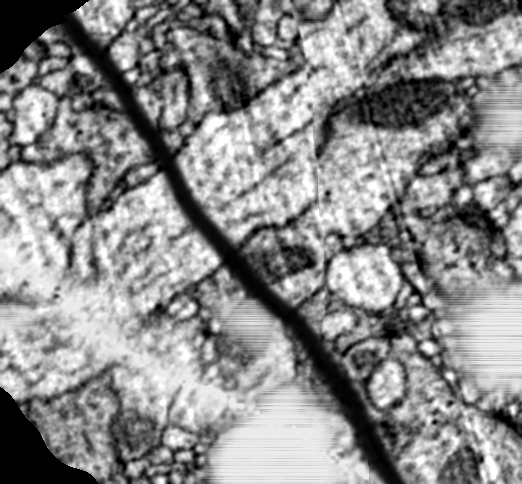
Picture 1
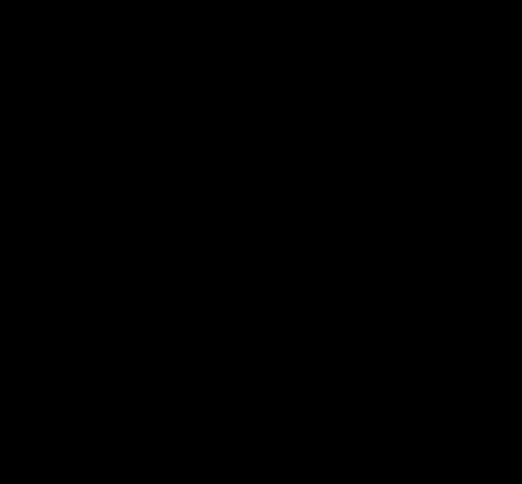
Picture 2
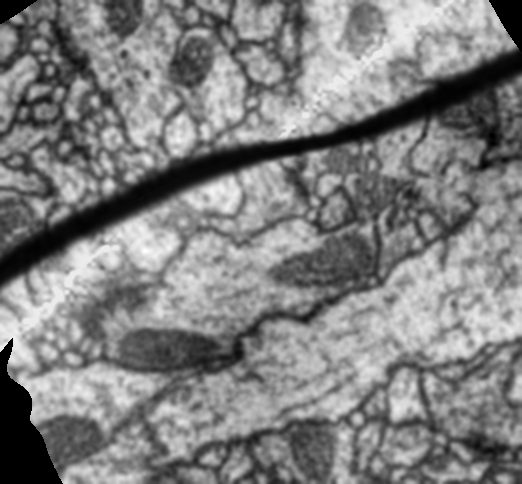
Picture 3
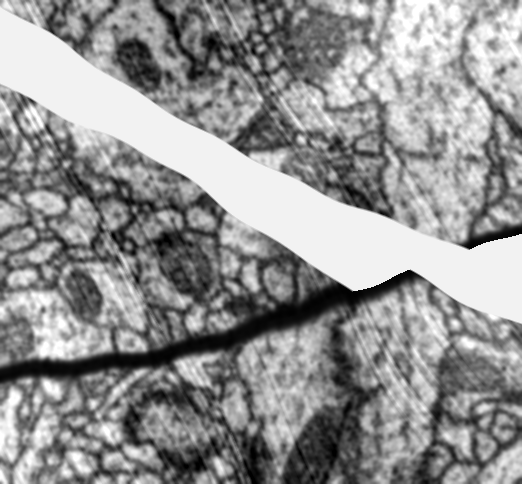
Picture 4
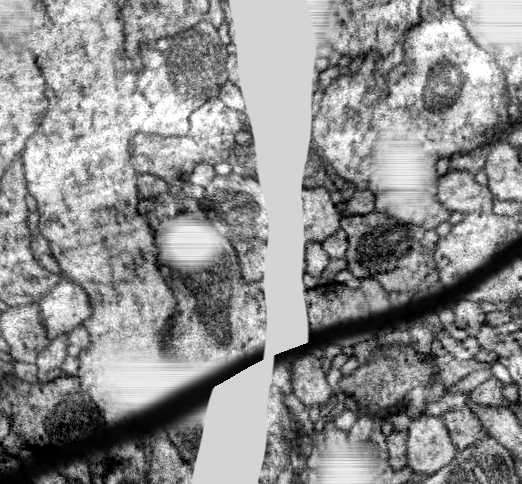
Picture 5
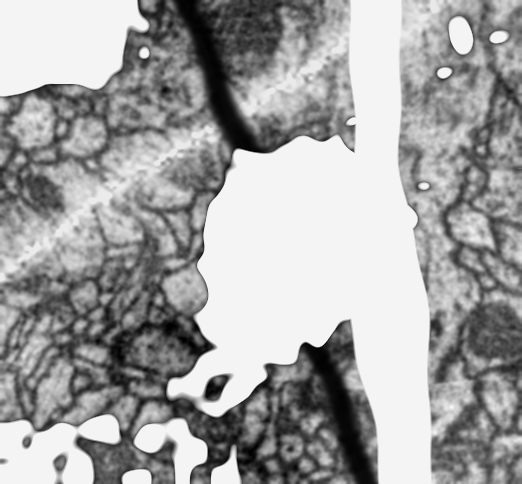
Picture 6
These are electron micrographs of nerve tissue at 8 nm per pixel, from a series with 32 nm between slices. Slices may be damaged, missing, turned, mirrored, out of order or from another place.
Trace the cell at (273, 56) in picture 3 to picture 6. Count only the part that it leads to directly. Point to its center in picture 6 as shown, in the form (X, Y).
(88, 134)

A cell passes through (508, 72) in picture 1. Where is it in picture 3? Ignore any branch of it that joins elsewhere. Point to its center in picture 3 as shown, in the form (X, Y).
(48, 354)

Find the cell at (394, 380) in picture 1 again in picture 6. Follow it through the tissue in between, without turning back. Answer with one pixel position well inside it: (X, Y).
(118, 228)

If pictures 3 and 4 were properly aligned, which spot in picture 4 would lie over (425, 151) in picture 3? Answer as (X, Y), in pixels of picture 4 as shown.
(336, 96)

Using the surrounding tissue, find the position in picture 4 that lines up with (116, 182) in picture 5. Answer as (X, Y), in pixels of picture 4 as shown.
(402, 136)

